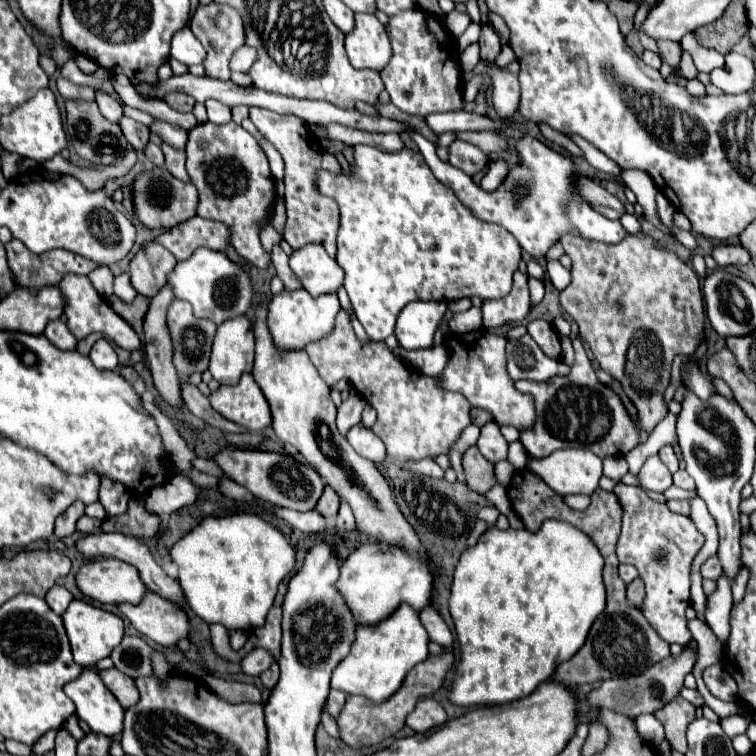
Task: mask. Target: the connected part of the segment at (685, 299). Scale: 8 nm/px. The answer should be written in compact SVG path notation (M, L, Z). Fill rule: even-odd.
M639 232L619 244L589 242L575 234L561 238L565 254L573 260L571 284L559 294L561 306L579 324L581 338L589 344L601 368L615 376L627 396L639 410L639 426L651 432L667 414L663 392L671 380L671 364L677 354L693 354L699 346L703 330L703 296L699 278L677 254L655 246L655 242Z

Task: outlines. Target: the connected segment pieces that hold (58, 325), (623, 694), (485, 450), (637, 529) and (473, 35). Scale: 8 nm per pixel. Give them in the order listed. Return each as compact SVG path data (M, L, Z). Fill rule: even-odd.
M53 320L47 324L45 332L43 332L51 344L55 344L59 350L75 350L77 348L77 338L69 332L69 328L65 326L63 320Z
M683 650L679 658L665 658L659 664L655 664L653 668L649 668L647 672L643 672L641 676L633 676L629 680L621 680L621 678L611 678L611 680L603 680L601 686L593 688L591 692L587 692L585 702L591 708L609 708L613 712L621 712L625 716L639 716L639 714L647 714L653 712L661 706L665 706L669 700L673 700L681 686L683 686L683 678L685 674L691 672L693 664L695 664L697 654L693 654L691 650Z
M489 422L489 424L485 424L481 428L481 436L477 440L477 448L491 462L499 462L499 460L505 460L507 458L509 444L501 436L497 422Z
M619 482L613 492L623 504L623 526L617 542L619 562L633 564L645 580L647 594L639 610L665 642L685 646L691 640L685 622L685 610L689 606L689 566L695 554L701 550L705 538L687 516L671 512L667 504L653 501L643 488ZM669 542L675 544L681 554L671 554Z
M471 22L465 32L457 37L457 51L463 51L469 44L478 42L481 33L481 25Z

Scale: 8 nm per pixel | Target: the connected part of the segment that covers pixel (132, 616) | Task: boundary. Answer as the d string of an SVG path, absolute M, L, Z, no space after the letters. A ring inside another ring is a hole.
M155 592L145 594L139 604L119 604L119 610L143 636L159 646L169 648L177 646L181 638L191 638L193 628L187 612Z

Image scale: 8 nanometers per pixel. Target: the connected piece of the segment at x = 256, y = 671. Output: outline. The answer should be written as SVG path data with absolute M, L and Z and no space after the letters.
M257 648L253 652L249 652L243 660L241 660L241 668L247 676L259 676L263 670L267 670L271 664L275 662L275 658L263 650L263 648Z

